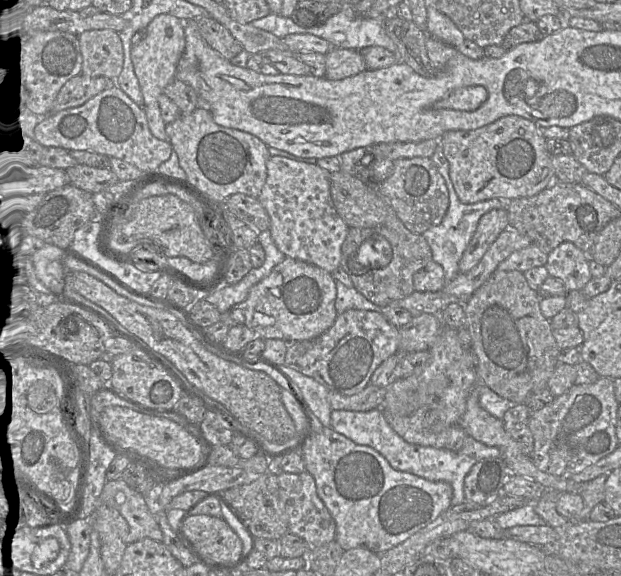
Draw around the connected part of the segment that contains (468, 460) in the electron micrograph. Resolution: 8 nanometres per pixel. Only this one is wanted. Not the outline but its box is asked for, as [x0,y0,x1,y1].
[331,408,501,506]

